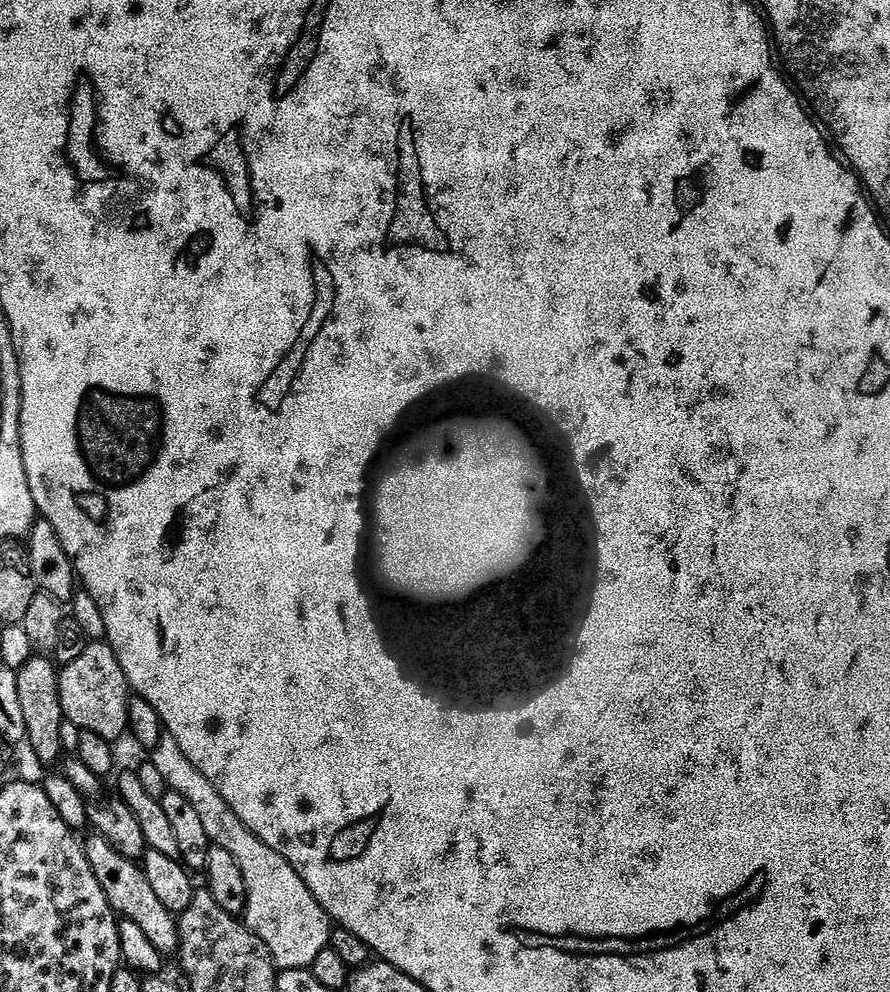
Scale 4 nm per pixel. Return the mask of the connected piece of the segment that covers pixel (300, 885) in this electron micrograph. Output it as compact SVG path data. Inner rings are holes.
M161 739L156 747L151 749L152 768L158 775L168 775L172 778L173 789L179 791L187 802L197 810L205 826L205 832L212 844L222 846L234 854L242 874L246 878L246 906L242 913L243 923L247 924L259 940L265 944L272 955L272 963L277 969L303 968L311 969L314 958L329 947L332 936L333 921L328 911L310 894L306 882L286 862L286 858L266 846L250 829L234 814L234 810L218 794L218 790L194 766L194 762L183 759L182 750L173 748L171 743ZM173 752L168 758L168 764L162 762L162 754Z

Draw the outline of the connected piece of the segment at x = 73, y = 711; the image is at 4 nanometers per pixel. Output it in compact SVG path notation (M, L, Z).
M92 642L88 646L89 648L82 649L65 668L59 669L60 705L65 721L72 723L81 732L93 732L107 742L115 742L130 724L128 679L107 642Z

